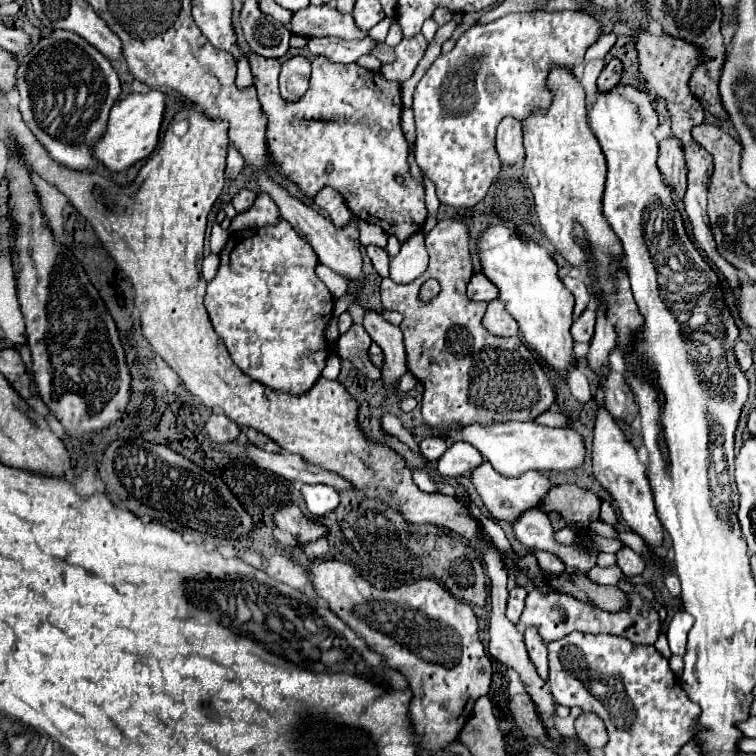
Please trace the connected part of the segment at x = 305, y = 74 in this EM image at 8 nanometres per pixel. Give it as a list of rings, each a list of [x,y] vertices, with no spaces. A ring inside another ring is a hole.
[[[293,56],[283,64],[281,76],[279,76],[279,90],[283,100],[295,102],[299,100],[307,88],[311,78],[311,62],[305,56]]]

